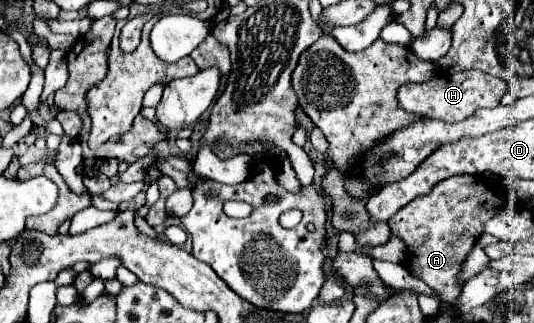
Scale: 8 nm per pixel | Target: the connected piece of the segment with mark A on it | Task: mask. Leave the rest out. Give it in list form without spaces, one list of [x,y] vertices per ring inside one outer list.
[[[463,174],[463,176],[451,176],[451,178],[443,180],[443,182],[439,182],[429,194],[419,196],[413,202],[409,202],[407,206],[403,206],[387,222],[389,228],[391,228],[391,234],[397,236],[407,244],[407,252],[411,254],[409,256],[409,272],[411,272],[411,276],[423,280],[443,300],[449,300],[449,302],[457,300],[457,296],[461,292],[461,286],[457,284],[459,282],[461,264],[467,258],[469,250],[475,246],[477,238],[483,234],[485,220],[489,220],[505,204],[507,194],[497,194],[497,200],[493,200],[493,198],[495,198],[495,192],[487,194],[485,192],[485,184],[479,178],[473,178],[473,176],[467,176],[467,174]]]

